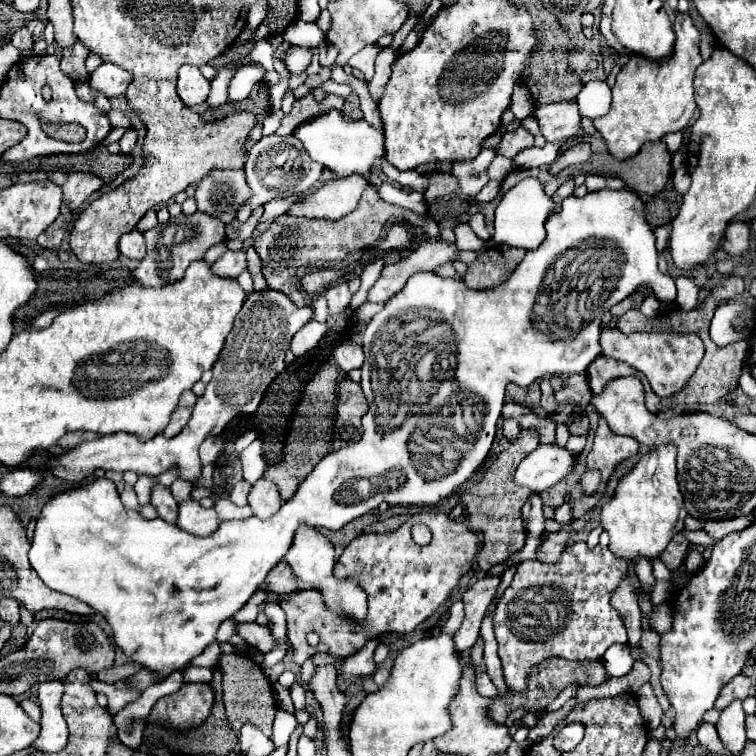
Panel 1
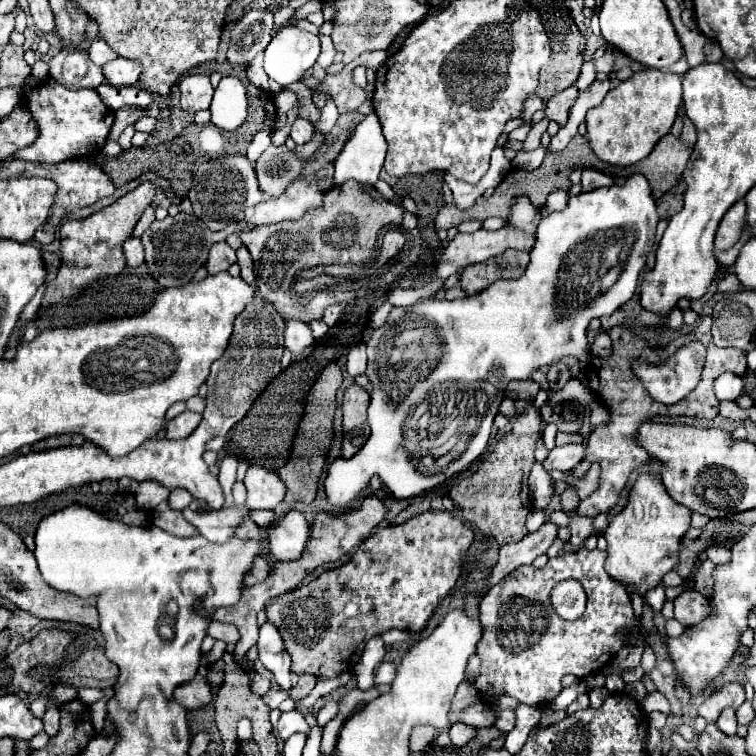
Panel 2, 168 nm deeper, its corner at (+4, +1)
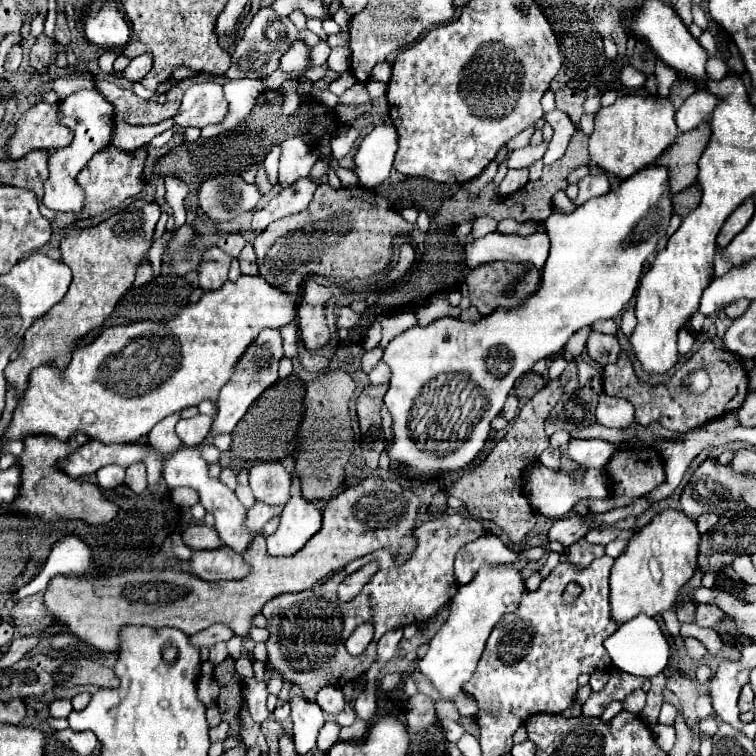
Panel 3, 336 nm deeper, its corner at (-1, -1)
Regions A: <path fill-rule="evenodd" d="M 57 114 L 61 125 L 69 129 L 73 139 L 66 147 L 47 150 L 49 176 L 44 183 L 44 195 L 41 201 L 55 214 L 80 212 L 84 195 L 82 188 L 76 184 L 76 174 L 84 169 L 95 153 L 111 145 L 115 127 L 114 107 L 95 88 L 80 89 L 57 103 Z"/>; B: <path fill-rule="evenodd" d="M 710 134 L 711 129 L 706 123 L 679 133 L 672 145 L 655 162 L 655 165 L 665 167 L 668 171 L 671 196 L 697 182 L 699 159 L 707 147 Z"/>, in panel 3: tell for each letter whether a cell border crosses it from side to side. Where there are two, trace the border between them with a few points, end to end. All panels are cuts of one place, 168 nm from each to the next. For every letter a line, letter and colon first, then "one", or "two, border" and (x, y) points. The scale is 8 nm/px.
A: one
B: one

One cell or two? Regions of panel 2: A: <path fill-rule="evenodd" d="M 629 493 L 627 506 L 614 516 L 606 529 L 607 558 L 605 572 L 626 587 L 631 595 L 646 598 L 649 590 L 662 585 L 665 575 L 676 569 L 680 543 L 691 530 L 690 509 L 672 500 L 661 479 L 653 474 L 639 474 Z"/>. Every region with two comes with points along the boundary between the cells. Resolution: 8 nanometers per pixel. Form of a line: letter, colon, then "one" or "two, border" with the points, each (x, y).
A: one

